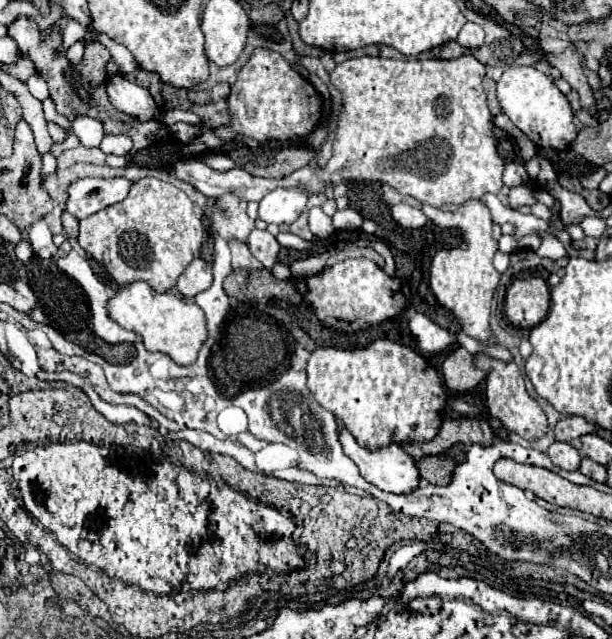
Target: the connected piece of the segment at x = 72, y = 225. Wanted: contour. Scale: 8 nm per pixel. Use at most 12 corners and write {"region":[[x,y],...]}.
{"region":[[63,212],[63,228],[69,238],[79,234],[79,218]]}

